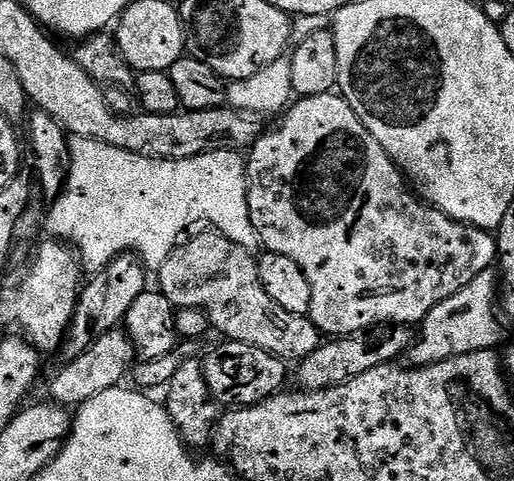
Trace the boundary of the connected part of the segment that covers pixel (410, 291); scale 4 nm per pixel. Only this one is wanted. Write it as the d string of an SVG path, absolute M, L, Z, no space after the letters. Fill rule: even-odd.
M332 92L299 98L288 105L282 118L283 122L277 123L272 130L264 129L260 133L255 145L250 147L249 153L246 155L249 216L262 249L273 254L289 256L289 260L293 260L293 264L297 264L297 268L301 268L301 272L305 272L305 280L309 280L309 292L311 293L309 317L315 323L315 327L324 335L356 334L362 330L370 330L372 326L388 324L397 326L421 324L427 319L429 312L433 312L433 308L437 308L437 304L441 304L441 300L449 300L449 296L453 296L465 284L469 284L469 280L481 276L481 272L491 270L496 265L496 235L492 231L453 220L449 216L445 216L445 212L435 209L434 206L416 196L403 171L385 152L385 148L381 148L381 144L377 144L377 140L373 140L373 136L357 116L357 112L353 112L353 108L343 99L342 94Z

